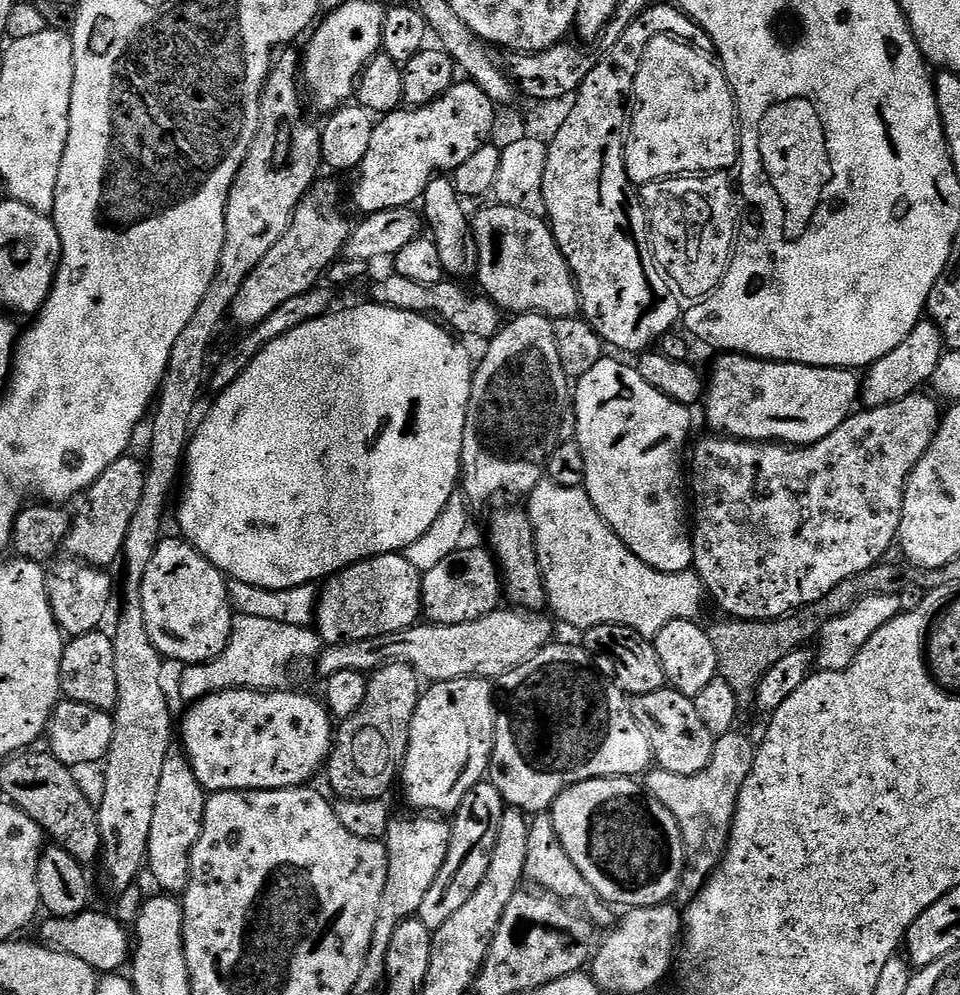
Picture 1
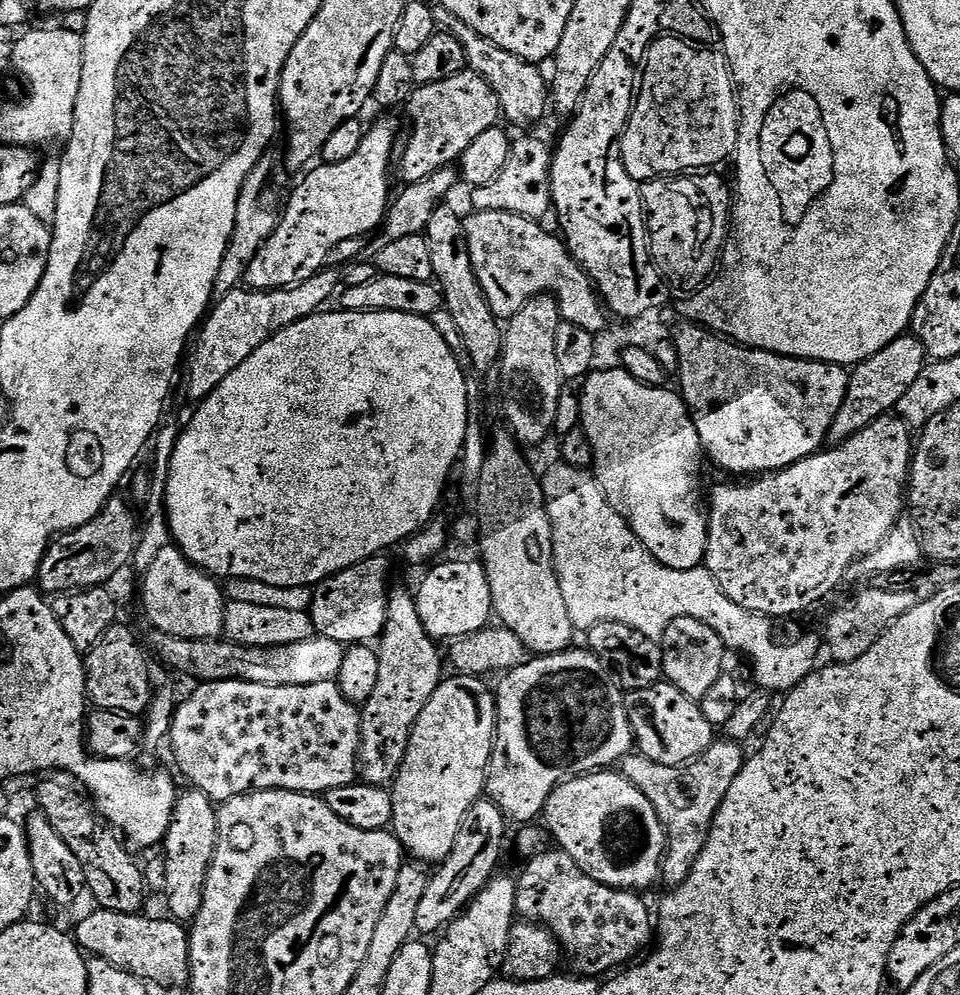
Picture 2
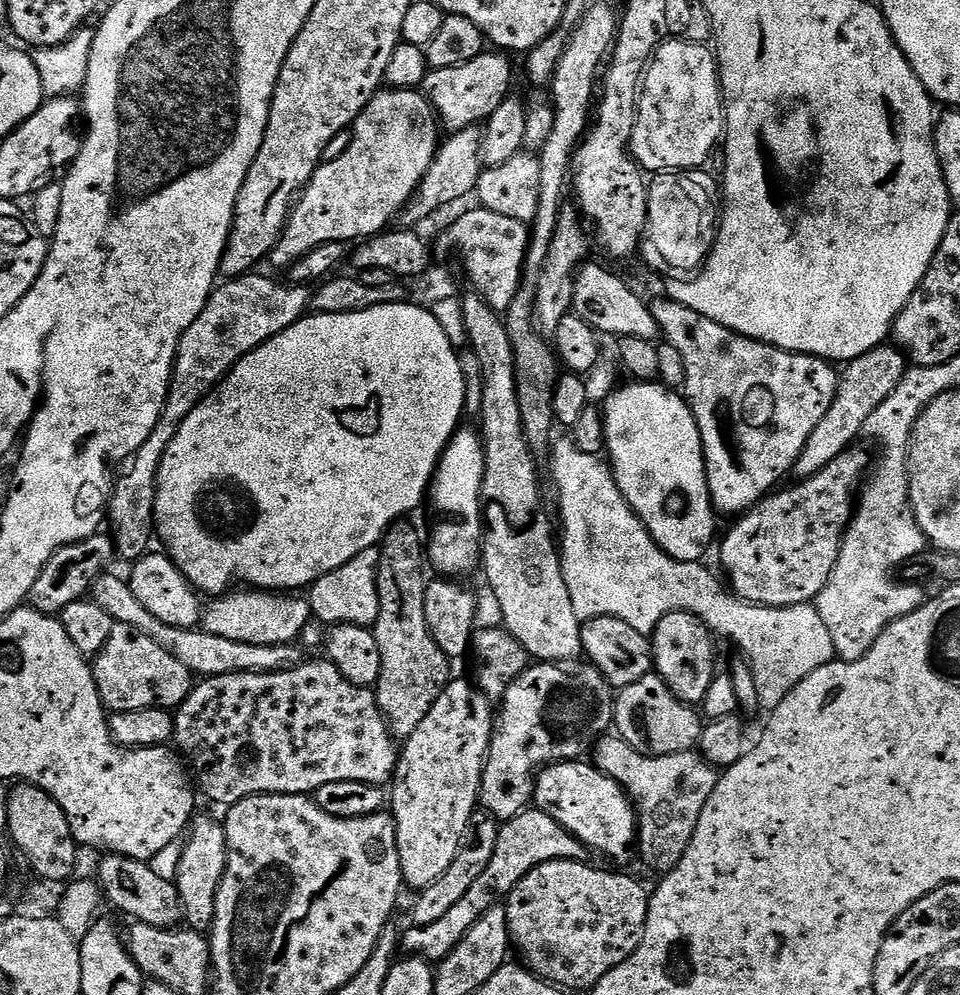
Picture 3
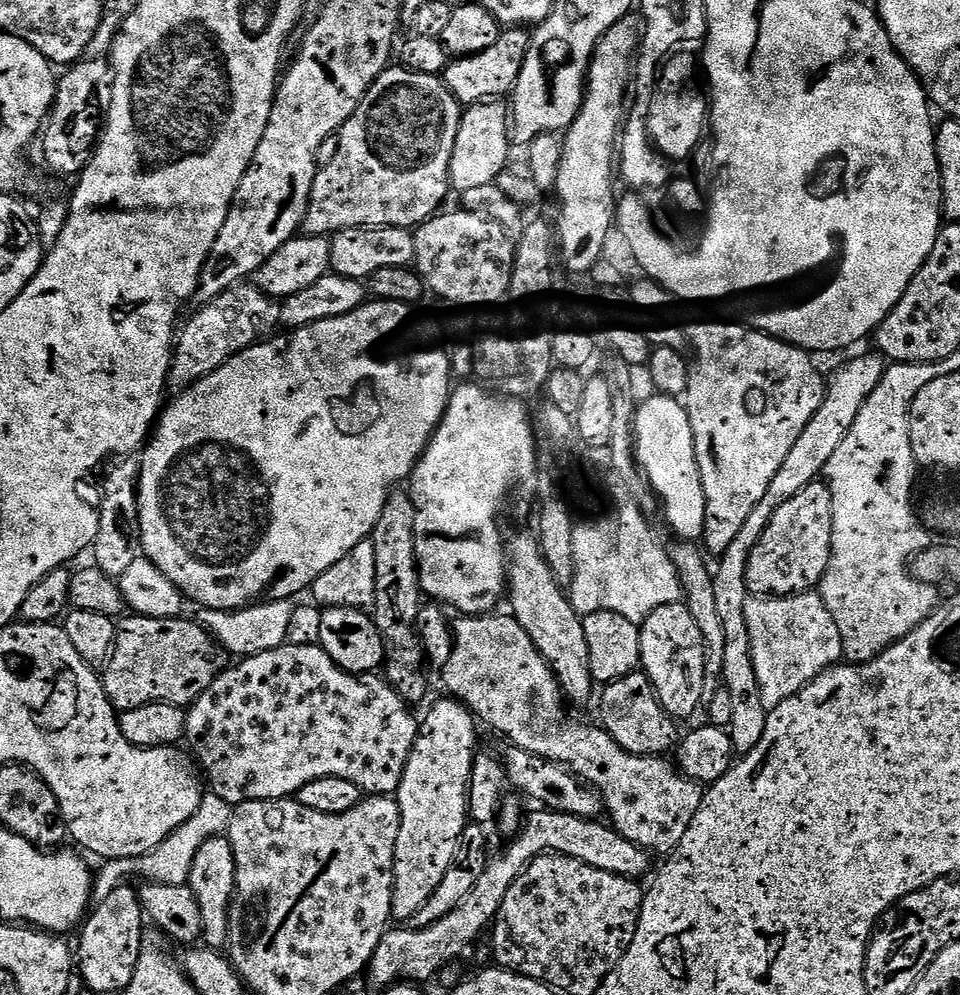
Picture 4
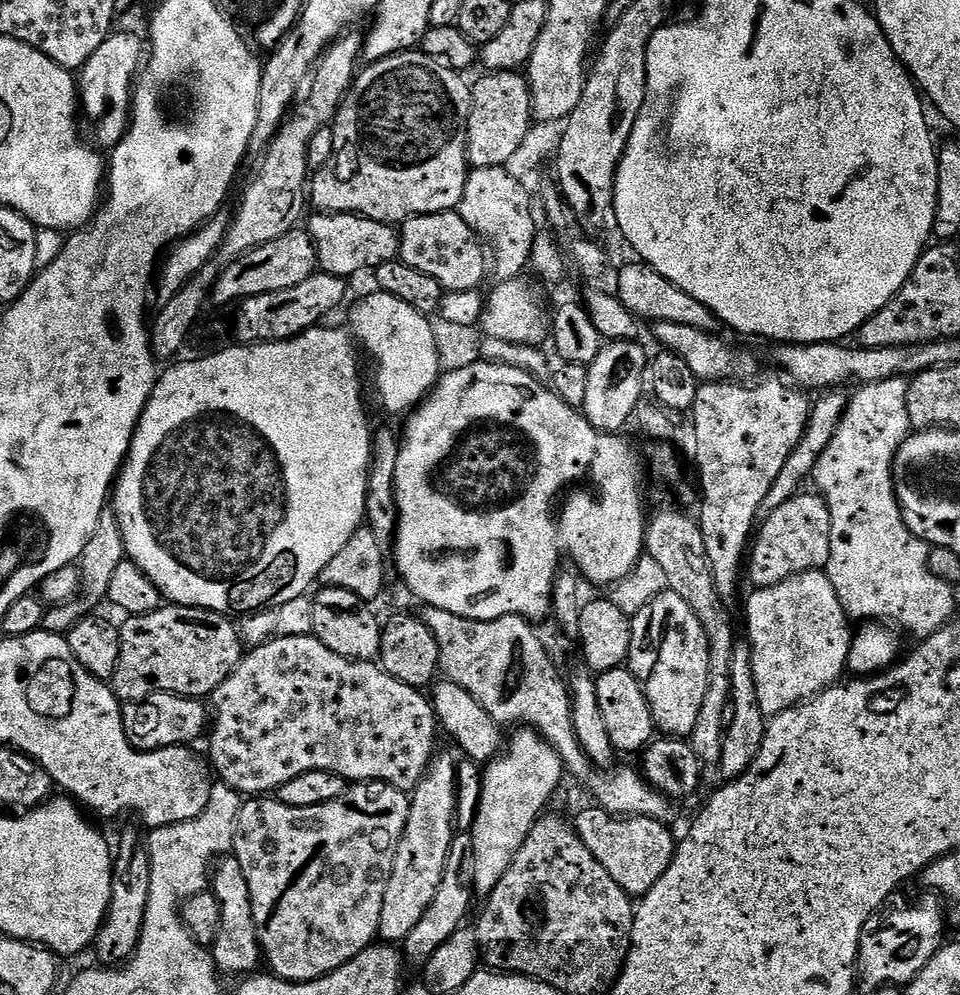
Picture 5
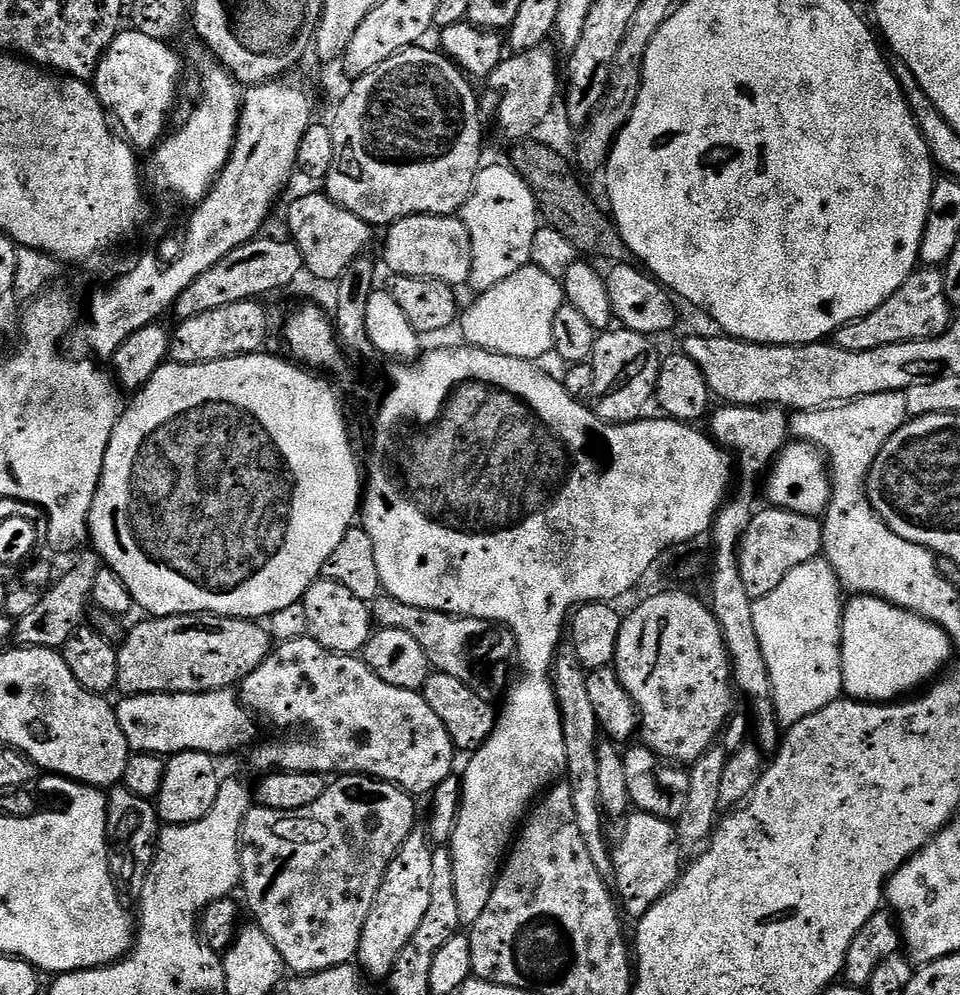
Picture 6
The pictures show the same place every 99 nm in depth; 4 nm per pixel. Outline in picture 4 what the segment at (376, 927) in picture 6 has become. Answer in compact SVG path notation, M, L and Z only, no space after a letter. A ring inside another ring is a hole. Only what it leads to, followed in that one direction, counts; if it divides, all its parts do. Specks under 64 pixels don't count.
M443 699L422 716L420 735L402 774L400 788L394 793L400 806L400 829L394 846L392 914L400 922L411 922L414 914L430 902L442 878L446 878L446 870L456 861L464 826L470 820L468 784L472 781L472 763L478 759L478 721L459 700Z

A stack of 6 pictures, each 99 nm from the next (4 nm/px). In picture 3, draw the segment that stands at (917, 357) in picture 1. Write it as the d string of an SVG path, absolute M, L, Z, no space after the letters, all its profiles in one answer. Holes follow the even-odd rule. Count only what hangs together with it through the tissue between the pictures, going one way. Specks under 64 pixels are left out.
M883 344L849 361L845 368L848 369L839 373L834 402L830 410L826 410L826 418L822 418L822 422L814 426L814 434L806 438L806 446L802 454L798 454L796 465L791 470L791 475L796 476L797 481L808 480L818 474L818 470L830 466L834 458L849 451L857 443L856 438L863 433L867 418L890 396L894 387L898 386L898 382L904 377L908 360L898 348Z

